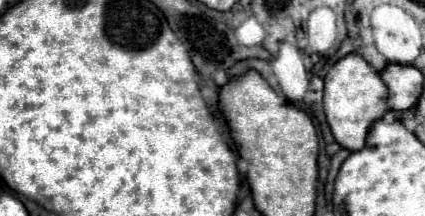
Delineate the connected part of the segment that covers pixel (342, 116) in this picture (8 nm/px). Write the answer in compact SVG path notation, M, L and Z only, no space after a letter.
M355 53L339 59L325 77L325 115L335 141L347 151L361 151L365 147L369 129L387 113L387 87L379 73Z

